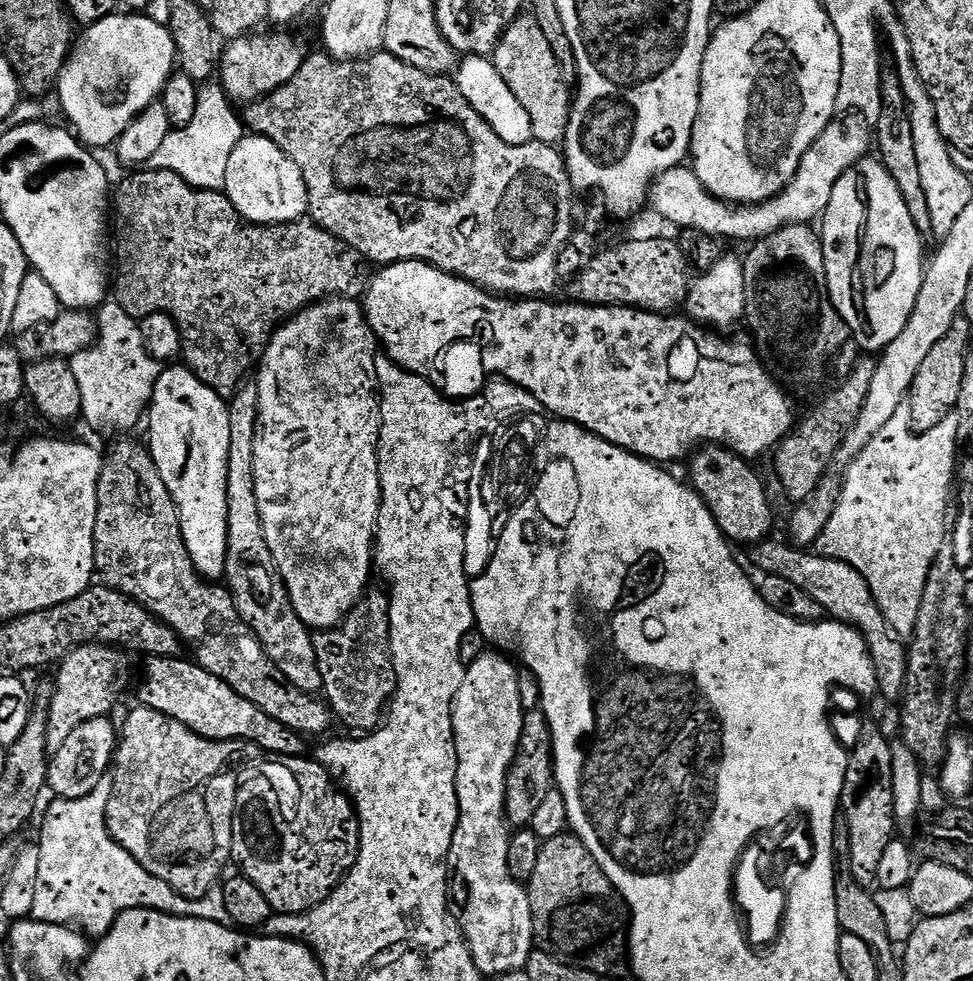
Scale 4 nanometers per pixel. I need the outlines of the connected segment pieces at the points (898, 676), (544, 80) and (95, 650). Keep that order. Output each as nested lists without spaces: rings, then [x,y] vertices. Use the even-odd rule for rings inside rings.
[[[769,538],[759,546],[753,547],[752,560],[761,568],[764,576],[786,578],[786,582],[794,582],[801,590],[806,590],[818,606],[822,606],[825,613],[833,620],[848,624],[860,631],[860,637],[866,642],[870,658],[874,662],[877,689],[891,702],[901,699],[904,690],[904,679],[908,669],[907,647],[892,640],[892,632],[888,629],[889,617],[879,602],[870,594],[870,586],[866,586],[866,578],[841,560],[831,560],[828,556],[811,554],[804,550],[797,550],[791,543]]]
[[[522,14],[506,29],[495,48],[492,61],[518,102],[531,118],[532,137],[537,143],[557,145],[564,138],[569,122],[572,92],[557,66],[550,42],[543,36],[537,20]],[[568,87],[568,88],[567,88]]]
[[[81,644],[59,665],[56,694],[48,714],[48,747],[60,749],[66,738],[78,730],[84,722],[111,713],[112,703],[120,696],[124,684],[125,653],[115,646],[106,644]]]

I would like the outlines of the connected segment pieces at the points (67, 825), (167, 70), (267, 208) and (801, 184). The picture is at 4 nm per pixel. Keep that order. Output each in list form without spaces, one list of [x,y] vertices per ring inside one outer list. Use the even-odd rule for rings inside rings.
[[[105,782],[86,798],[51,801],[53,804],[48,808],[48,817],[40,832],[40,883],[34,892],[31,919],[53,926],[75,926],[92,938],[104,937],[123,912],[135,908],[228,924],[223,891],[213,890],[201,900],[178,896],[113,838],[108,832],[108,803],[113,791],[113,785]]]
[[[115,12],[107,16],[104,19],[100,19],[97,23],[89,25],[83,32],[85,32],[81,37],[77,37],[77,40],[73,43],[73,48],[69,53],[68,61],[64,64],[63,69],[60,72],[60,76],[56,83],[56,96],[58,99],[59,107],[61,111],[65,112],[68,116],[70,122],[69,125],[77,132],[79,139],[90,148],[95,148],[94,146],[111,146],[117,143],[129,128],[131,123],[135,118],[149,105],[155,103],[163,93],[165,86],[168,84],[172,73],[175,71],[177,65],[177,50],[175,46],[175,40],[172,36],[171,31],[168,26],[160,25],[152,19],[149,15],[141,14],[138,12]]]
[[[248,134],[238,142],[238,146],[234,146],[223,191],[240,216],[250,224],[292,224],[309,215],[308,187],[302,170],[264,136]]]
[[[863,123],[860,124],[828,124],[826,130],[822,130],[822,134],[814,142],[814,146],[806,150],[796,171],[796,177],[785,186],[783,192],[763,204],[737,206],[727,200],[719,200],[708,193],[706,186],[702,186],[691,167],[681,166],[664,172],[652,185],[650,208],[662,219],[677,224],[677,229],[694,228],[715,238],[725,236],[728,240],[748,240],[747,242],[764,240],[770,234],[791,224],[812,224],[819,221],[828,209],[830,194],[838,178],[842,178],[846,170],[850,170],[859,160],[869,155],[870,132]]]

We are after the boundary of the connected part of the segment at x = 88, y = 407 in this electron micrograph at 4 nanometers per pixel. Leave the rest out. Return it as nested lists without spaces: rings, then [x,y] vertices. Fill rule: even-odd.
[[[115,300],[103,305],[98,322],[100,329],[96,343],[71,357],[70,363],[82,391],[84,423],[102,437],[112,438],[118,430],[130,430],[139,422],[141,425],[164,366],[150,355],[139,321]],[[104,385],[110,395],[102,398]]]

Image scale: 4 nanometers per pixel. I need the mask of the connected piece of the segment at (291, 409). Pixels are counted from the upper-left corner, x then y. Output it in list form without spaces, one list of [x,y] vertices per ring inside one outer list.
[[[329,298],[311,304],[302,312],[284,321],[272,334],[272,340],[264,350],[264,359],[258,365],[260,386],[260,427],[254,442],[254,486],[258,494],[258,510],[262,514],[262,526],[270,554],[274,554],[278,570],[288,588],[288,597],[302,622],[309,630],[327,630],[343,622],[345,616],[356,607],[360,597],[369,587],[368,575],[374,569],[374,545],[376,523],[380,513],[380,389],[376,378],[378,344],[368,325],[361,301],[356,298]]]

